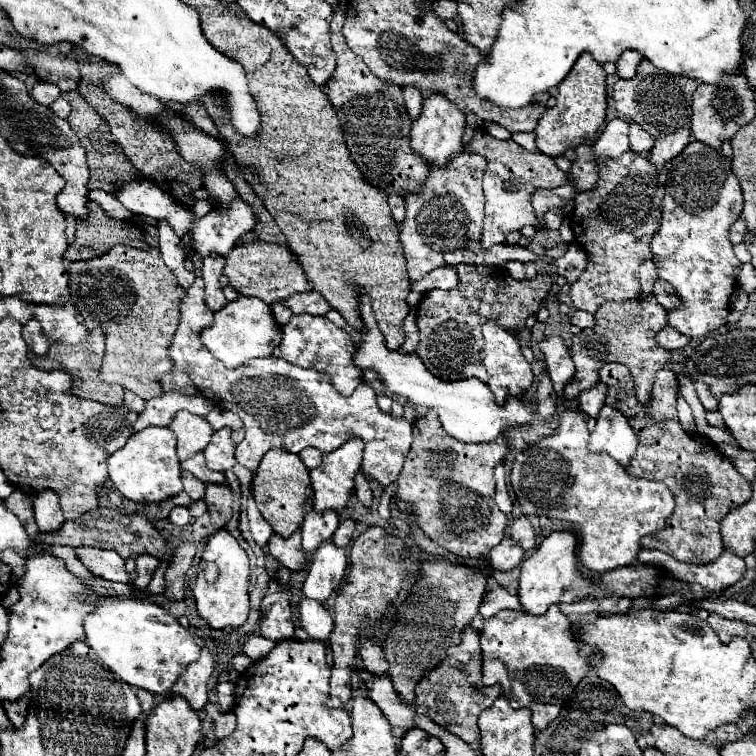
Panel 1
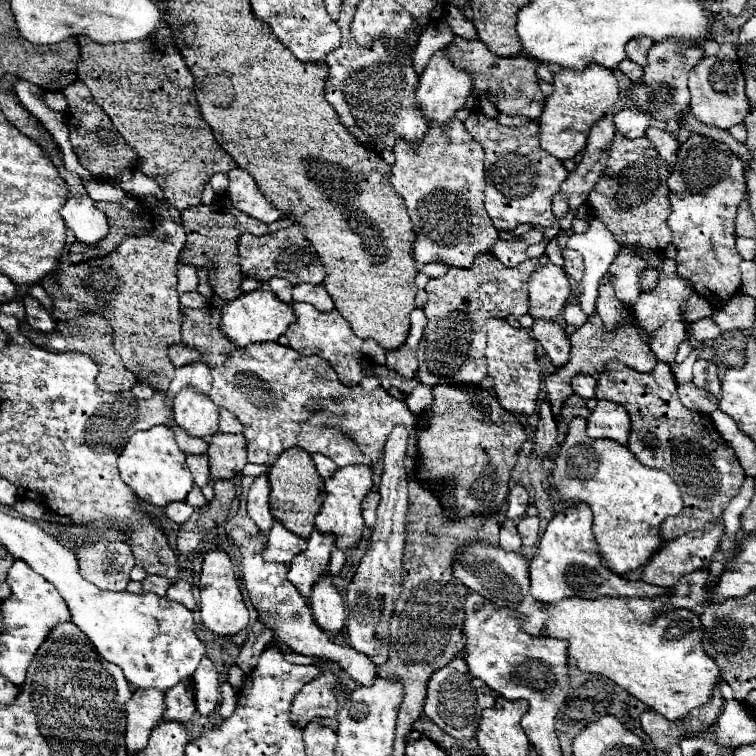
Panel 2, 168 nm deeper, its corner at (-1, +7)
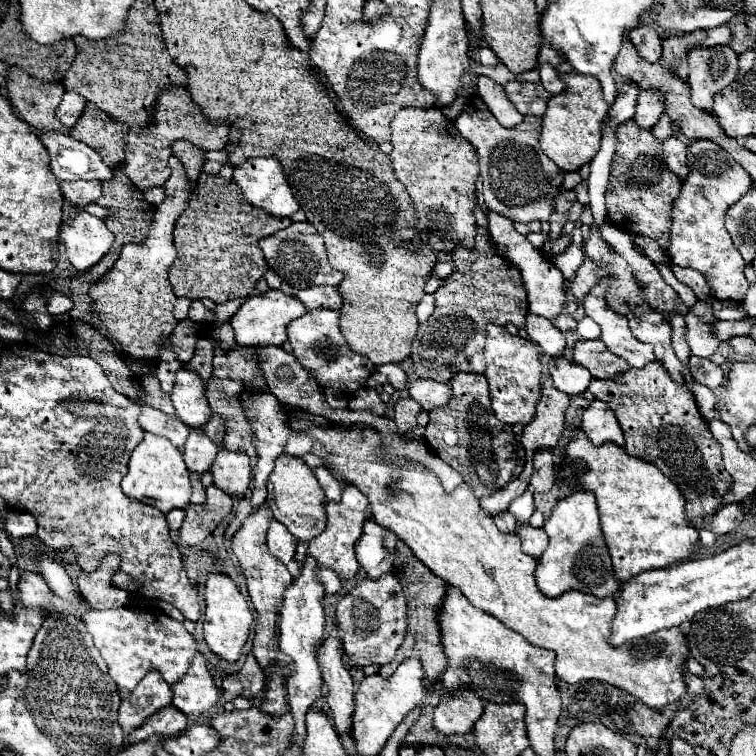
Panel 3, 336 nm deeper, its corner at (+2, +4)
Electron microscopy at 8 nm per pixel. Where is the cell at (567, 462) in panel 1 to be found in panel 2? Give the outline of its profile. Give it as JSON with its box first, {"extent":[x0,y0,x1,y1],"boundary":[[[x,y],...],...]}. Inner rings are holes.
{"extent":[550,416,684,576],"boundary":[[[582,416],[568,424],[568,434],[554,460],[550,482],[564,502],[586,502],[592,508],[596,542],[608,568],[618,576],[642,568],[662,548],[662,522],[668,516],[678,516],[684,508],[680,488],[664,470],[640,464],[626,446],[614,440],[588,438]]]}

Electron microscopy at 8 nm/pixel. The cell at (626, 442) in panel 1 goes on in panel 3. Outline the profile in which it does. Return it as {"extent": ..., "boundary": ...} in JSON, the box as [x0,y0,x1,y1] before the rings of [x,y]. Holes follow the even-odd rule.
{"extent":[581,401,623,447],"boundary":[[[593,401],[583,417],[581,417],[581,429],[585,431],[585,435],[589,437],[589,441],[593,445],[601,445],[605,441],[613,441],[617,445],[623,447],[623,431],[619,427],[619,421],[615,417],[615,413],[611,411],[611,407],[603,401]]]}

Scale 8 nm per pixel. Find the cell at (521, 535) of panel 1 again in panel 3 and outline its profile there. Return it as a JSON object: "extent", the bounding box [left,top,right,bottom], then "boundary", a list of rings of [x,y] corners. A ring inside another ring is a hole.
{"extent":[517,523,547,559],"boundary":[[[525,523],[525,525],[519,525],[517,535],[521,539],[523,551],[529,553],[531,557],[539,559],[541,553],[545,551],[545,547],[547,547],[547,535],[545,535],[545,531],[539,529],[539,527],[531,527],[531,525]]]}

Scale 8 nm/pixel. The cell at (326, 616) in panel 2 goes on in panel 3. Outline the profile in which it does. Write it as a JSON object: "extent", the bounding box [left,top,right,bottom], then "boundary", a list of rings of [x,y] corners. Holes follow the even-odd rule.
{"extent":[317,637,353,755],"boundary":[[[325,637],[321,643],[317,643],[317,663],[323,675],[323,681],[329,687],[329,695],[327,695],[327,703],[333,711],[333,719],[335,719],[335,727],[341,735],[341,741],[345,745],[345,751],[349,755],[353,755],[353,751],[349,751],[349,715],[353,715],[353,681],[349,671],[343,665],[343,647],[341,647],[341,639],[339,637]]]}

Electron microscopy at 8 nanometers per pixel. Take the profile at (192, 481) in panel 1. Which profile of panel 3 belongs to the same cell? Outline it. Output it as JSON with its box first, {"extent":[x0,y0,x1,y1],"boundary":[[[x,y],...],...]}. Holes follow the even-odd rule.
{"extent":[183,431,219,475],"boundary":[[[191,431],[189,439],[185,443],[185,449],[183,449],[187,469],[191,473],[203,475],[213,465],[217,451],[219,451],[217,443],[213,443],[203,431]]]}

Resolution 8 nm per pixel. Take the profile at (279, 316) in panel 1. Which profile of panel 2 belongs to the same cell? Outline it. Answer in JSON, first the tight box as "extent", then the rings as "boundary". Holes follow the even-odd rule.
{"extent":[268,280,292,302],"boundary":[[[272,280],[268,282],[268,288],[282,300],[282,302],[292,302],[292,284],[288,280]]]}

